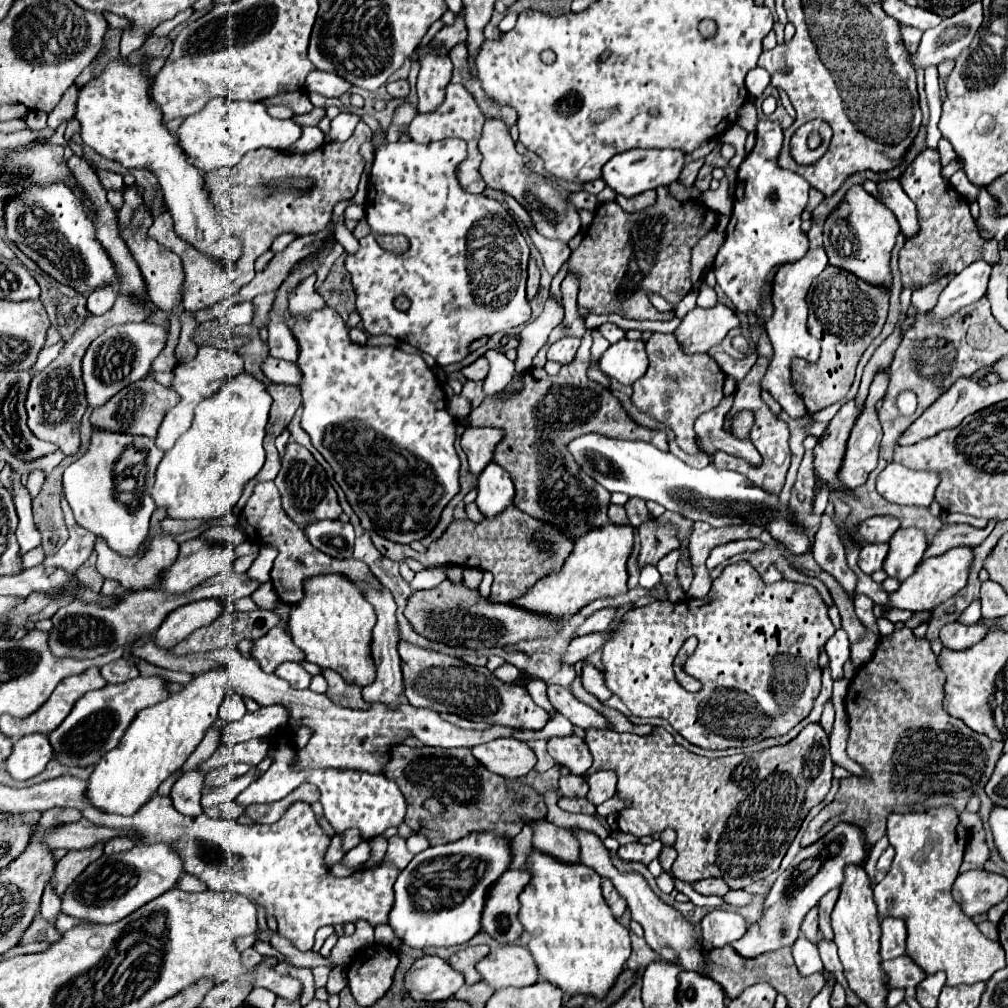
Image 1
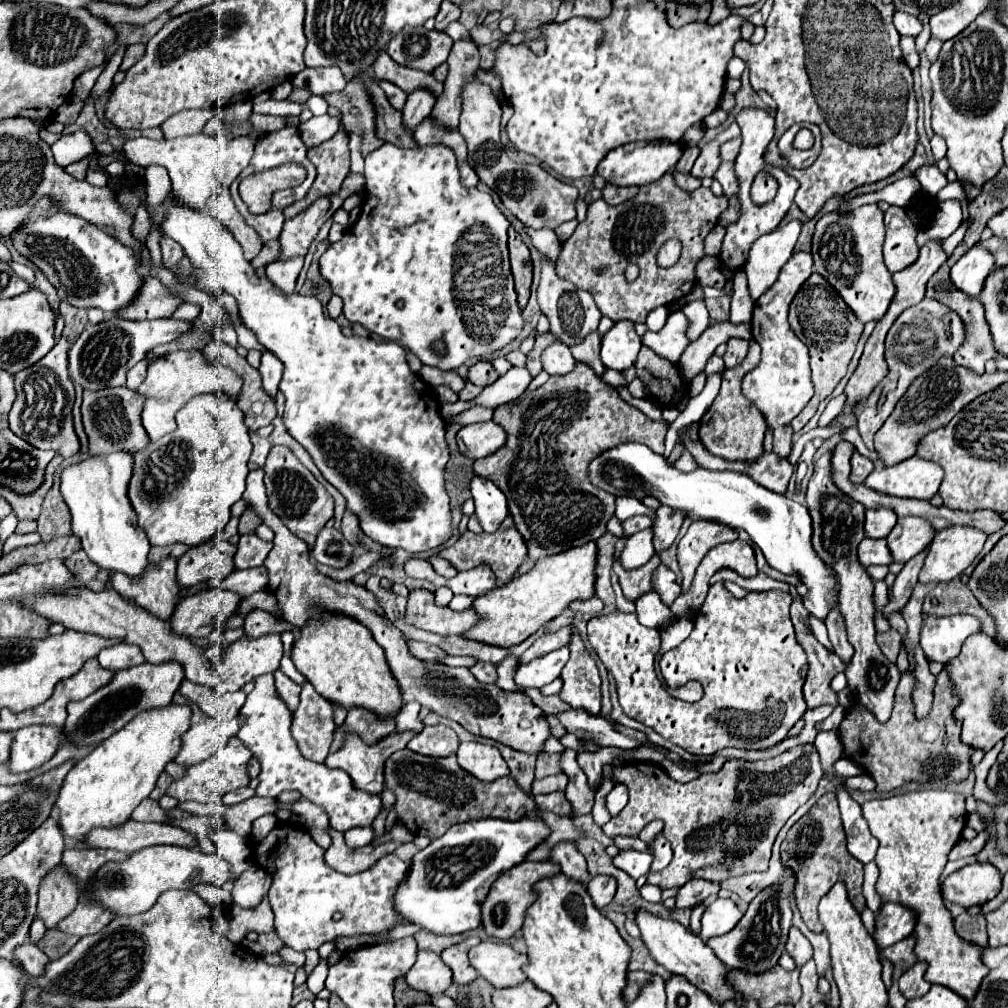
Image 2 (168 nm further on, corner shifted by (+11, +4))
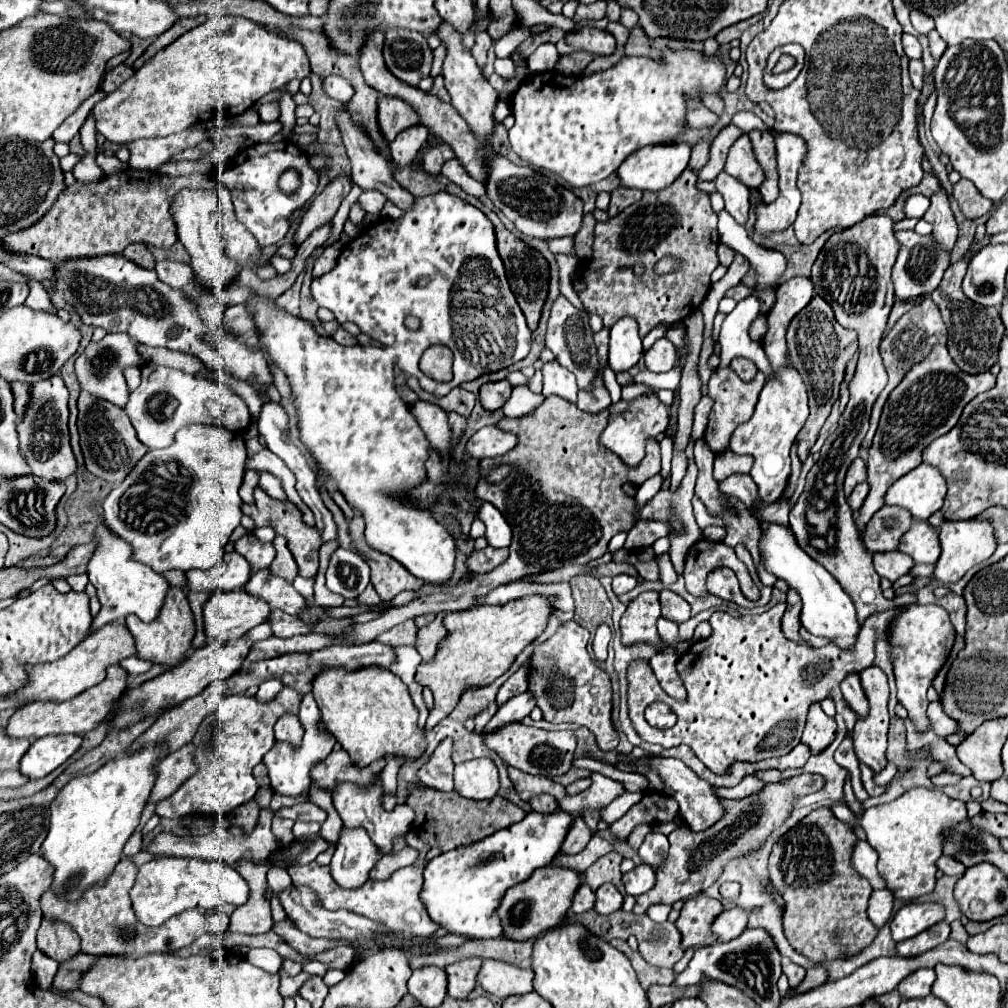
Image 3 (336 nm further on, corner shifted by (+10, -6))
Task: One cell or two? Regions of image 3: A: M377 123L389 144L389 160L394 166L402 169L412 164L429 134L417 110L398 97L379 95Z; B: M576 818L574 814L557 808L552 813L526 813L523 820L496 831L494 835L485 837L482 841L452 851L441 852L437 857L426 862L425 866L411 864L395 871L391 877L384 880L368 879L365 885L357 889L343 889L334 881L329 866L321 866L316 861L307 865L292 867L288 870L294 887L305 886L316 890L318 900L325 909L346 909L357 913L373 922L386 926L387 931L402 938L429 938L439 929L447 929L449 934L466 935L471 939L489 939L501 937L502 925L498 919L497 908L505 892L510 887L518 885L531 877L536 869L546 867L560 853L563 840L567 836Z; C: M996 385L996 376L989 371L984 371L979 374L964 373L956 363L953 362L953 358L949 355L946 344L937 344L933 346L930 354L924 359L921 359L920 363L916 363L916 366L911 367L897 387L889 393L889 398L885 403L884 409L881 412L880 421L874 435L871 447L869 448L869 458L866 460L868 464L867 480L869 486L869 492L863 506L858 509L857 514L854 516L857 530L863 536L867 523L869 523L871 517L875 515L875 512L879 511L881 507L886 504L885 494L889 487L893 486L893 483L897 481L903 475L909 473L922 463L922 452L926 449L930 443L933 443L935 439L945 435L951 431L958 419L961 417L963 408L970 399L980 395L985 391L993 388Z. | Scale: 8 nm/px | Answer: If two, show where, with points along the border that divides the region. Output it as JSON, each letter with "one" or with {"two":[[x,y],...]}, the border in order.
{"A":{"two":[[421,125],[418,124],[406,128],[390,144]]},"B":{"two":[[424,866],[423,881],[419,895],[428,916],[438,926]]},"C":"one"}

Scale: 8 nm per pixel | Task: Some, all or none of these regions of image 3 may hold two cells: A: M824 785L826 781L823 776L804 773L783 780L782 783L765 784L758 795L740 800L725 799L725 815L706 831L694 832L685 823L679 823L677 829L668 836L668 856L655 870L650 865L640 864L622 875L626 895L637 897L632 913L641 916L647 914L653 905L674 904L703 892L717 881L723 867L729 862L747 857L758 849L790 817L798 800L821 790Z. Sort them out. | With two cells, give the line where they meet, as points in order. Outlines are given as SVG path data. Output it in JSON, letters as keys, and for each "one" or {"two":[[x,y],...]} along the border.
{"A":{"two":[[654,870],[655,881],[652,887],[636,896]]}}

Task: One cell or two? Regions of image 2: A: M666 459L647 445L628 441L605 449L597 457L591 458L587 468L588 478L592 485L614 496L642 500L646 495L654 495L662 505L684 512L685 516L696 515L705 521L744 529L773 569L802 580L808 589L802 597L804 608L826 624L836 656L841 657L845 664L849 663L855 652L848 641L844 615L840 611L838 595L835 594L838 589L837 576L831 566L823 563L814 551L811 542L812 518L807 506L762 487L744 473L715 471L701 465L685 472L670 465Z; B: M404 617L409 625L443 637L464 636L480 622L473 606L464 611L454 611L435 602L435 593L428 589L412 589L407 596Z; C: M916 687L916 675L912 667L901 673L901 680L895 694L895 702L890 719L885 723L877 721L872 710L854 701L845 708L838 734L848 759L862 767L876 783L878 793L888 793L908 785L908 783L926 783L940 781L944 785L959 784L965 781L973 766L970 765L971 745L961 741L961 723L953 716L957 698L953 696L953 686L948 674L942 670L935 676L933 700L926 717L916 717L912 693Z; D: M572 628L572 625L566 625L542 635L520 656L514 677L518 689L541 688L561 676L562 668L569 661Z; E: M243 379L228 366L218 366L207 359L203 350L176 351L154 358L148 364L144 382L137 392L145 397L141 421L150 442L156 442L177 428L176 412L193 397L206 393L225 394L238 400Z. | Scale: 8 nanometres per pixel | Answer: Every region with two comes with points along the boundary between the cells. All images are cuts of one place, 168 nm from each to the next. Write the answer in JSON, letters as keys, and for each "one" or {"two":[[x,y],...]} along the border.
{"A":{"two":[[838,601],[827,613],[824,620]]},"B":"one","C":"one","D":{"two":[[568,646],[564,644],[550,652],[536,656],[526,663],[520,664]]},"E":"one"}

